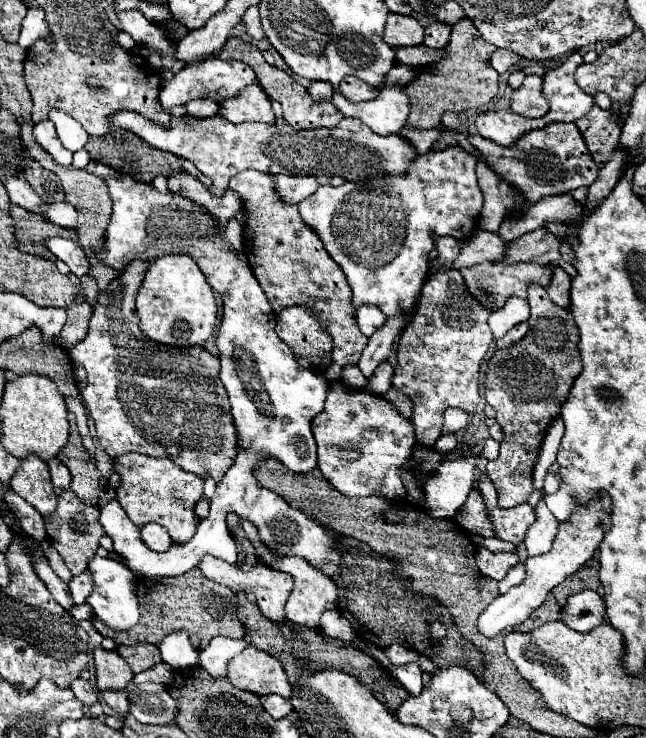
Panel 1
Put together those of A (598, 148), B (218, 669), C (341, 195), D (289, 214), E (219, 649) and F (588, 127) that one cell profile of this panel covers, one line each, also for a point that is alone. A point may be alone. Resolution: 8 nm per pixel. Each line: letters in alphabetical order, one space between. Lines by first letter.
A F
B E
C
D

